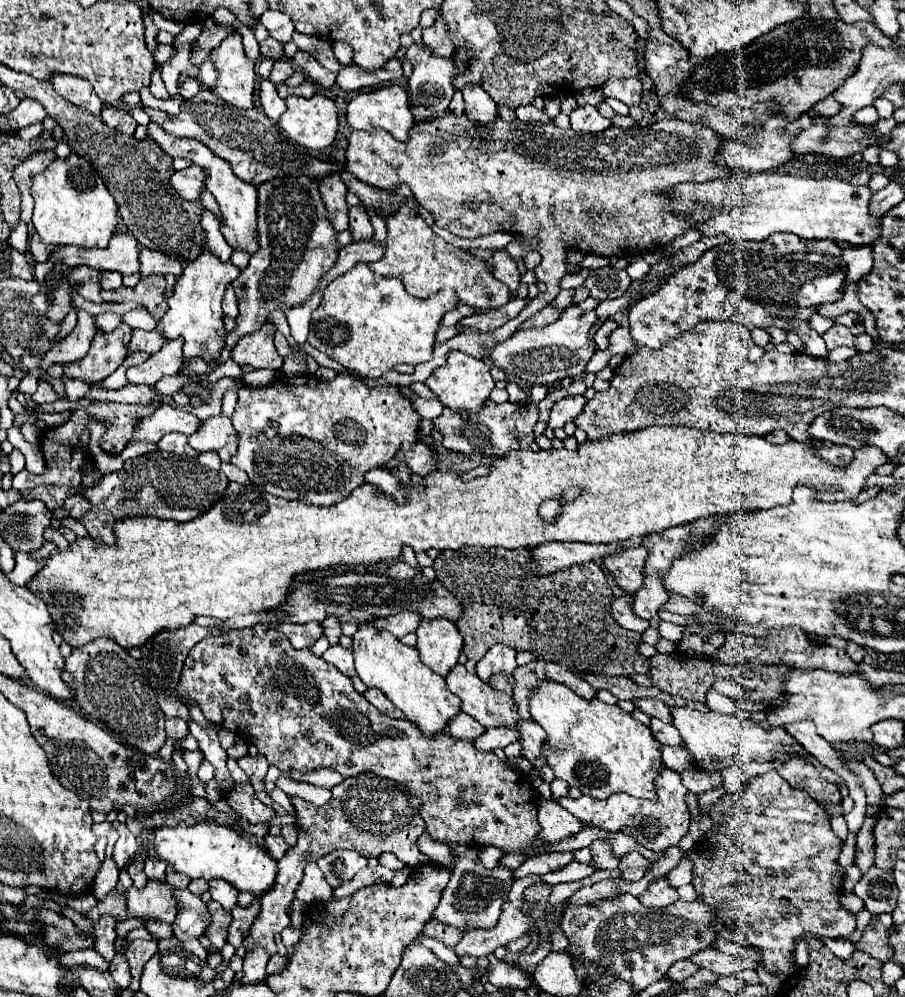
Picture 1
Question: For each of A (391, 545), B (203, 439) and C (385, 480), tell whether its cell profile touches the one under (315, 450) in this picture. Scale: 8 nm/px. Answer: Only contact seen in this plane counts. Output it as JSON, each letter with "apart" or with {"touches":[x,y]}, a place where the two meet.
{"A":{"touches":[302,499]},"B":{"touches":[235,429]},"C":{"touches":[369,470]}}

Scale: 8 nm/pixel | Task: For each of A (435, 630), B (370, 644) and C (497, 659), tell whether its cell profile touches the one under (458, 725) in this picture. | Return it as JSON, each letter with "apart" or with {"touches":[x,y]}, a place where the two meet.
{"A":"apart","B":{"touches":[451,720]},"C":"apart"}

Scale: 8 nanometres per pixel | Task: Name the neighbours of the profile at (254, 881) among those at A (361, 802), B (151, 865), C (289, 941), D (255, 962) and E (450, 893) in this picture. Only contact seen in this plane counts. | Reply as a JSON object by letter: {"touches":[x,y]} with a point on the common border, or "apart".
{"A":{"touches":[274,881]},"B":{"touches":[160,858]},"C":"apart","D":"apart","E":"apart"}

